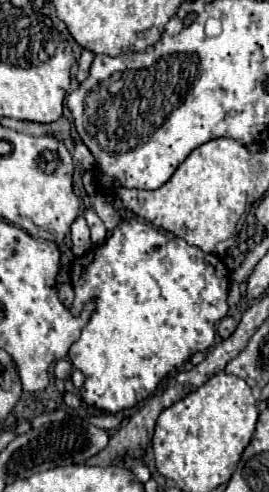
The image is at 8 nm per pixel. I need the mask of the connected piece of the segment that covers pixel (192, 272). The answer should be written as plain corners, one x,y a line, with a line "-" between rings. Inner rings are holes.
138,219
120,223
96,253
76,259
72,273
76,291
72,315
78,317
84,303
92,297
96,299
92,319
68,353
72,365
86,377
84,387
80,389
82,399
108,413
132,409
140,401
148,399
172,369
180,369
194,353
208,351
216,341
216,321
228,315
228,279
230,271
222,259
216,257
214,267
206,261
206,253
202,249
188,245
180,237
166,237

